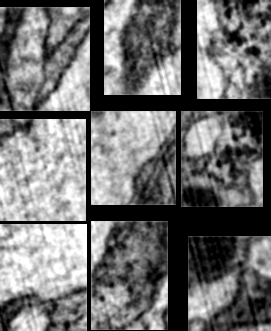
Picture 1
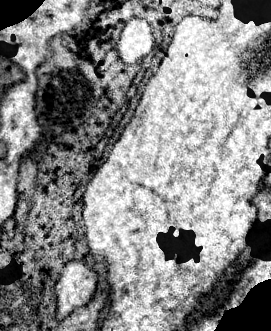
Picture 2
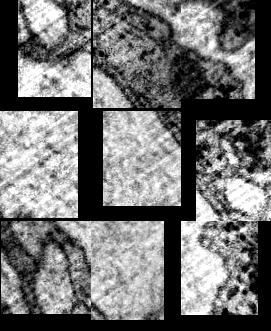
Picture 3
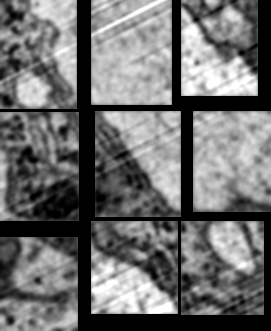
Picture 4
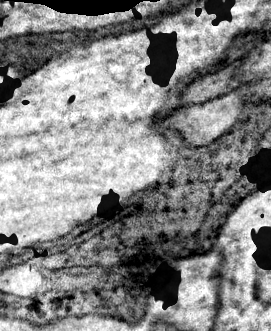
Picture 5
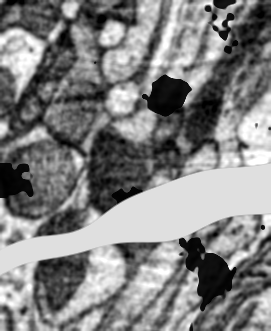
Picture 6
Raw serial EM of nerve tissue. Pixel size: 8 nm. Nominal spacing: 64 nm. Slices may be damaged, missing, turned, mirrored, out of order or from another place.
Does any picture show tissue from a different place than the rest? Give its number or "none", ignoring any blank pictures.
6

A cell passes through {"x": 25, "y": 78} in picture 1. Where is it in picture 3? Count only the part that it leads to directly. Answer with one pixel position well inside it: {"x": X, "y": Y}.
{"x": 54, "y": 296}

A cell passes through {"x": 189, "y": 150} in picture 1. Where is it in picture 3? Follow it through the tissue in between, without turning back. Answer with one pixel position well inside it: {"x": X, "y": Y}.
{"x": 244, "y": 197}

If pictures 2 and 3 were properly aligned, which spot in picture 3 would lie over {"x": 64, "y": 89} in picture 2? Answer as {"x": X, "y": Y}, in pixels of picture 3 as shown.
{"x": 189, "y": 79}

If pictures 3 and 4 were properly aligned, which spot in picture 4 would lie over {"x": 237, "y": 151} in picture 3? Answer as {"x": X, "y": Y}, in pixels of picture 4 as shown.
{"x": 44, "y": 150}

